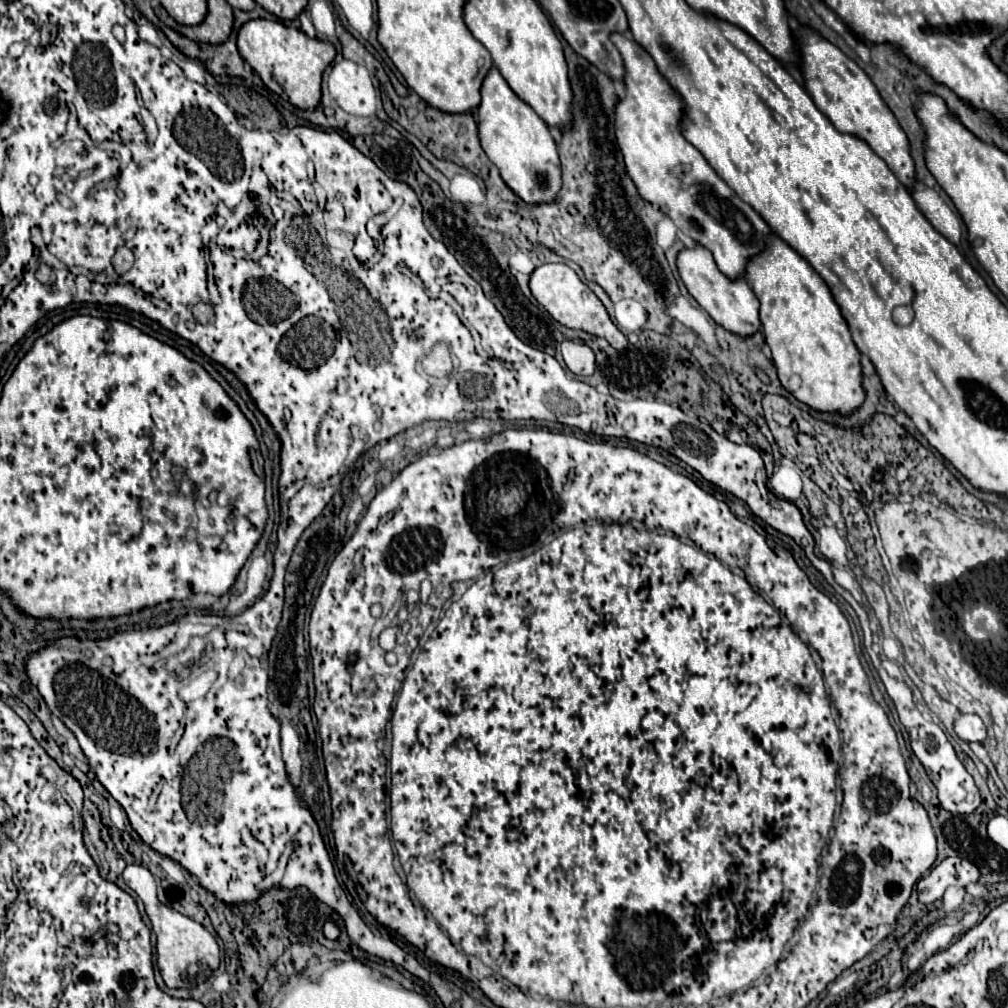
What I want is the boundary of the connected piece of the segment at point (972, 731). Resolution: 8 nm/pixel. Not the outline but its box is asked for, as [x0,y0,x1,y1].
[955,713,987,743]

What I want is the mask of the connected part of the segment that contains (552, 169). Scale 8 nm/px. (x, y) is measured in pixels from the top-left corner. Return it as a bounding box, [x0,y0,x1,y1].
[477,67,561,203]

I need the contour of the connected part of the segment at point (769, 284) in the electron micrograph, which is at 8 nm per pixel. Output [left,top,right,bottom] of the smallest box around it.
[745,233,865,415]

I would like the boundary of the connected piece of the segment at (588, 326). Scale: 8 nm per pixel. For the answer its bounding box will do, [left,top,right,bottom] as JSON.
[531,263,627,349]

